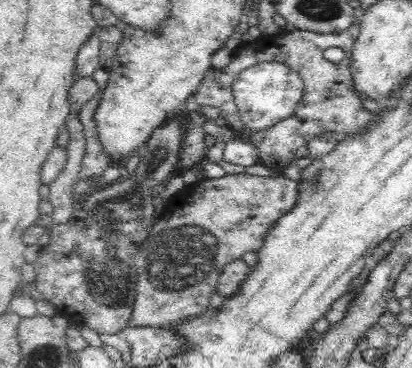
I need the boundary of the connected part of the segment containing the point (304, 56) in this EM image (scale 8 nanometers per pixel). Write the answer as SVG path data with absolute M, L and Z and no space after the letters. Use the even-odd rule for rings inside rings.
M354 24L338 34L320 34L295 29L270 38L260 37L257 41L244 42L237 48L236 56L227 67L212 68L207 71L193 98L198 104L218 107L220 109L219 117L225 119L229 128L249 134L250 142L256 147L262 165L269 167L270 170L282 171L295 161L295 151L303 145L308 145L309 141L315 139L317 135L331 131L331 133L343 135L343 139L347 139L351 135L367 131L375 123L377 116L363 106L352 83L350 55L352 45L359 37L359 32L359 26ZM329 47L341 47L344 51L343 59L337 63L327 60L323 56L323 51ZM261 62L277 62L287 65L301 76L304 89L295 111L289 117L267 128L254 131L253 127L246 127L246 124L242 123L239 108L237 108L233 92L231 92L231 85L241 71Z

